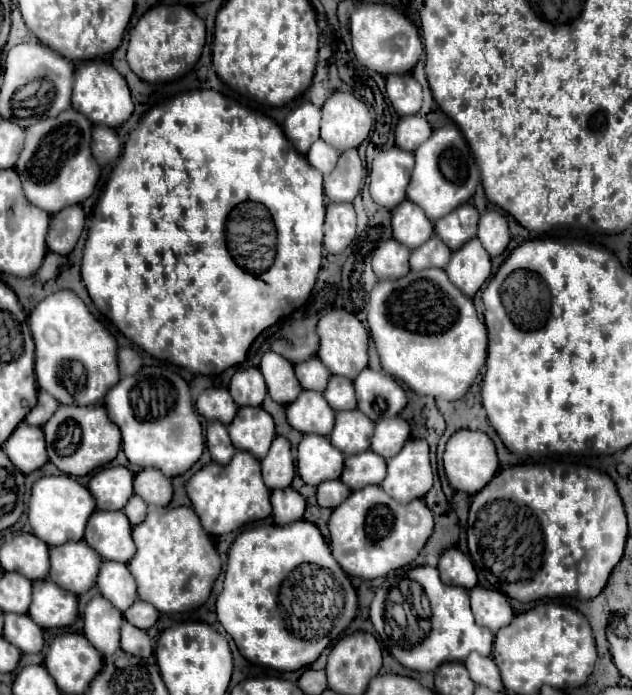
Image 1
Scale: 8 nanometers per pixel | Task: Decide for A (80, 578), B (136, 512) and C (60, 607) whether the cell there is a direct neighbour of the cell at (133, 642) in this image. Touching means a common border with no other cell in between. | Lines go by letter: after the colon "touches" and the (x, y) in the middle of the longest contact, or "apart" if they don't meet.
A: apart
B: apart
C: apart

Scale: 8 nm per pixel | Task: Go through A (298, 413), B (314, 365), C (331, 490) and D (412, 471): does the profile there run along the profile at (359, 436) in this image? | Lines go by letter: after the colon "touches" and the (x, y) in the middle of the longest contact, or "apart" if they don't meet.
A: touches (333, 424)
B: apart
C: apart
D: apart

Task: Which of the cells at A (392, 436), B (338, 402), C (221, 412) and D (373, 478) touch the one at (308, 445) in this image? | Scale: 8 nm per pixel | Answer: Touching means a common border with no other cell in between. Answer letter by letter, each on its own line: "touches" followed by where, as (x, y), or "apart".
A: apart
B: apart
C: apart
D: touches (343, 467)

